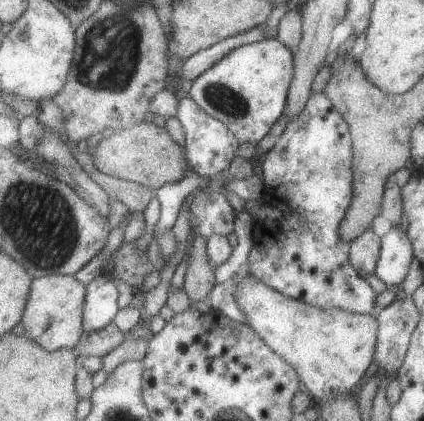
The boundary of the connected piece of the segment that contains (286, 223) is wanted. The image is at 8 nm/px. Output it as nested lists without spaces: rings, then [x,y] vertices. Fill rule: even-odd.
[[[323,92],[312,93],[308,101],[306,101],[306,106],[304,110],[294,121],[290,121],[280,140],[264,157],[263,163],[263,182],[266,184],[265,190],[265,202],[271,207],[276,207],[282,212],[281,219],[274,220],[274,225],[280,227],[280,231],[274,231],[270,229],[268,221],[266,221],[266,227],[268,227],[268,236],[264,238],[264,242],[254,242],[252,251],[247,261],[247,267],[250,269],[250,273],[253,277],[256,277],[258,281],[262,281],[268,287],[271,287],[274,290],[277,290],[279,293],[285,295],[285,297],[292,297],[297,299],[302,299],[306,304],[309,304],[311,307],[318,309],[342,309],[342,311],[348,311],[348,313],[358,313],[358,315],[370,315],[372,317],[378,317],[378,309],[376,309],[376,296],[373,287],[370,287],[369,283],[360,276],[351,265],[350,257],[342,251],[341,246],[343,245],[340,235],[338,235],[338,227],[342,223],[342,217],[344,213],[348,211],[350,203],[352,203],[352,181],[353,181],[353,171],[352,171],[352,141],[350,137],[350,131],[348,123],[344,121],[344,117],[336,111],[332,106],[330,99],[324,95]]]

